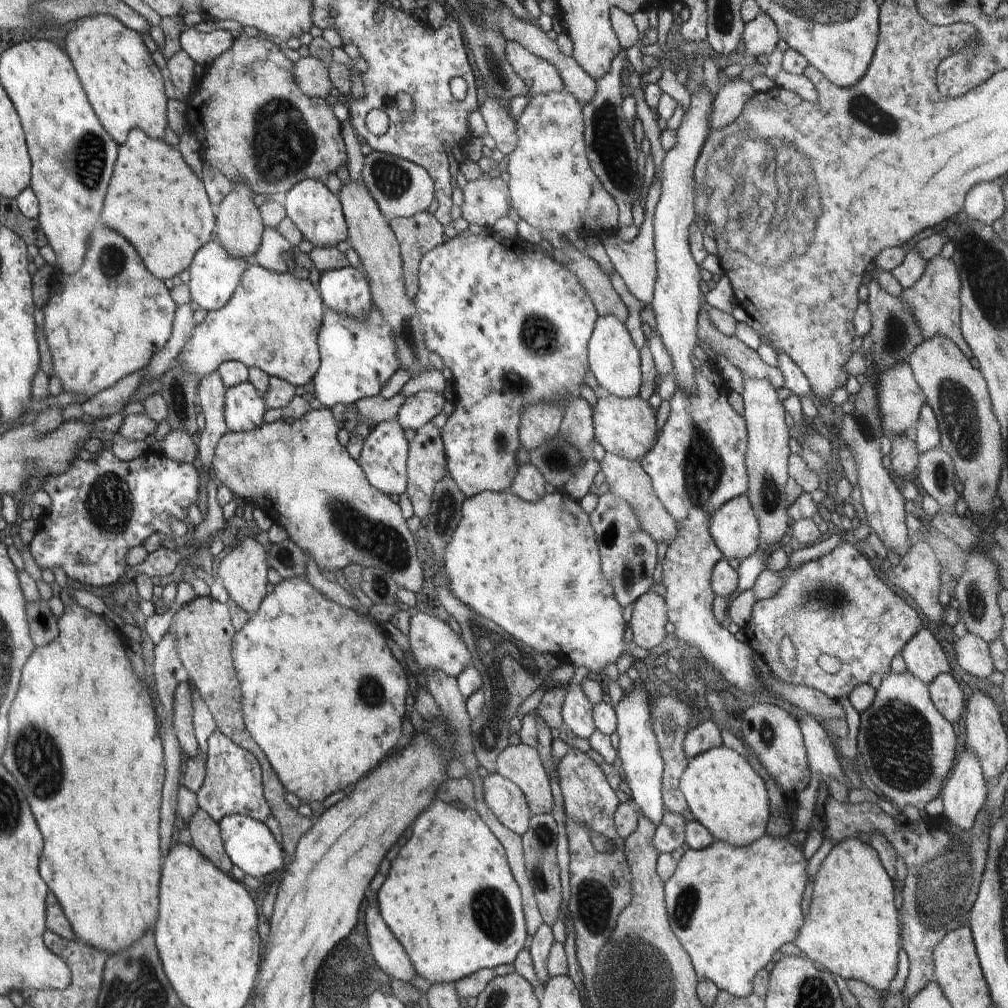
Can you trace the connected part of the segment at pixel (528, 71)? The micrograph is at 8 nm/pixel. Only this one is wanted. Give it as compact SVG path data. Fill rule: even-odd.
M508 41L505 46L508 62L528 87L529 96L545 95L552 91L564 91L565 86L556 68L534 56L521 44Z

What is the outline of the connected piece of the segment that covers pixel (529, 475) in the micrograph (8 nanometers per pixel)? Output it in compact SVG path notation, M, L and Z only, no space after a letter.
M522 465L518 467L509 491L529 503L537 503L547 494L544 483L545 478L534 465Z

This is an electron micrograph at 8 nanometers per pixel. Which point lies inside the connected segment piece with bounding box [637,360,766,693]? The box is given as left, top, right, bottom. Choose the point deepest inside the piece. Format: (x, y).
(698, 462)

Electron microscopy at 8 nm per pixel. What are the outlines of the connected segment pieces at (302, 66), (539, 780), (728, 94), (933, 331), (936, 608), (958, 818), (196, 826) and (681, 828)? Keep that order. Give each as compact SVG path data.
M312 55L300 57L294 64L294 80L305 95L325 99L330 94L333 84L328 74L328 65Z
M524 743L508 745L498 755L495 772L522 790L532 815L551 814L554 801L549 776L534 747Z
M739 77L719 88L709 112L709 130L717 131L732 124L741 114L746 101L754 94L750 82Z
M940 254L937 257L932 257L926 263L922 278L912 288L904 289L899 297L910 307L910 312L919 323L919 329L924 340L938 335L945 336L958 345L966 358L975 363L975 356L964 340L961 331L960 291L961 278L957 264L954 264L952 258L945 258Z
M919 541L916 544L912 544L911 549L901 558L900 563L895 568L892 568L888 560L883 560L877 555L870 555L870 560L874 565L874 568L884 578L885 581L889 580L890 583L898 588L902 588L906 594L910 594L914 598L914 602L920 606L920 610L928 616L932 622L939 622L945 620L945 610L940 600L938 599L938 593L940 592L940 570L942 567L934 550L930 547L930 543L927 541Z
M970 749L962 750L941 790L944 800L942 817L962 830L972 828L977 814L986 802L990 784L984 780L979 758Z
M198 807L188 820L192 846L196 847L216 868L230 874L233 862L227 855L220 834L219 824Z
M664 811L661 823L652 837L655 849L660 853L671 853L680 848L685 842L685 826L687 822L684 816Z

